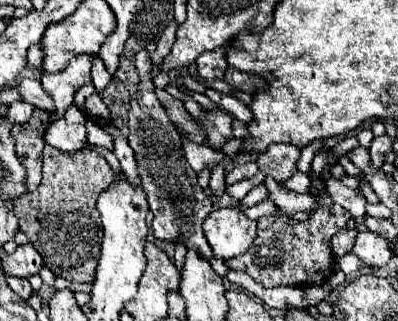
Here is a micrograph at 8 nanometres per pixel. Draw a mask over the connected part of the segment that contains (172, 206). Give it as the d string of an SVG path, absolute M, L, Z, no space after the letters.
M147 49L135 55L135 67L137 67L141 81L139 81L137 99L130 102L128 135L129 145L133 147L135 157L137 157L137 167L141 173L141 187L145 189L149 197L149 209L155 215L151 229L157 239L165 239L173 243L183 241L187 249L195 249L205 259L211 259L213 251L209 249L209 243L205 241L205 235L201 233L201 225L205 217L213 209L239 207L241 202L229 195L207 197L203 189L199 187L197 173L191 169L191 165L185 159L183 135L177 131L175 123L169 119L169 115L155 94L155 85L149 75L151 65L153 63L151 63Z

